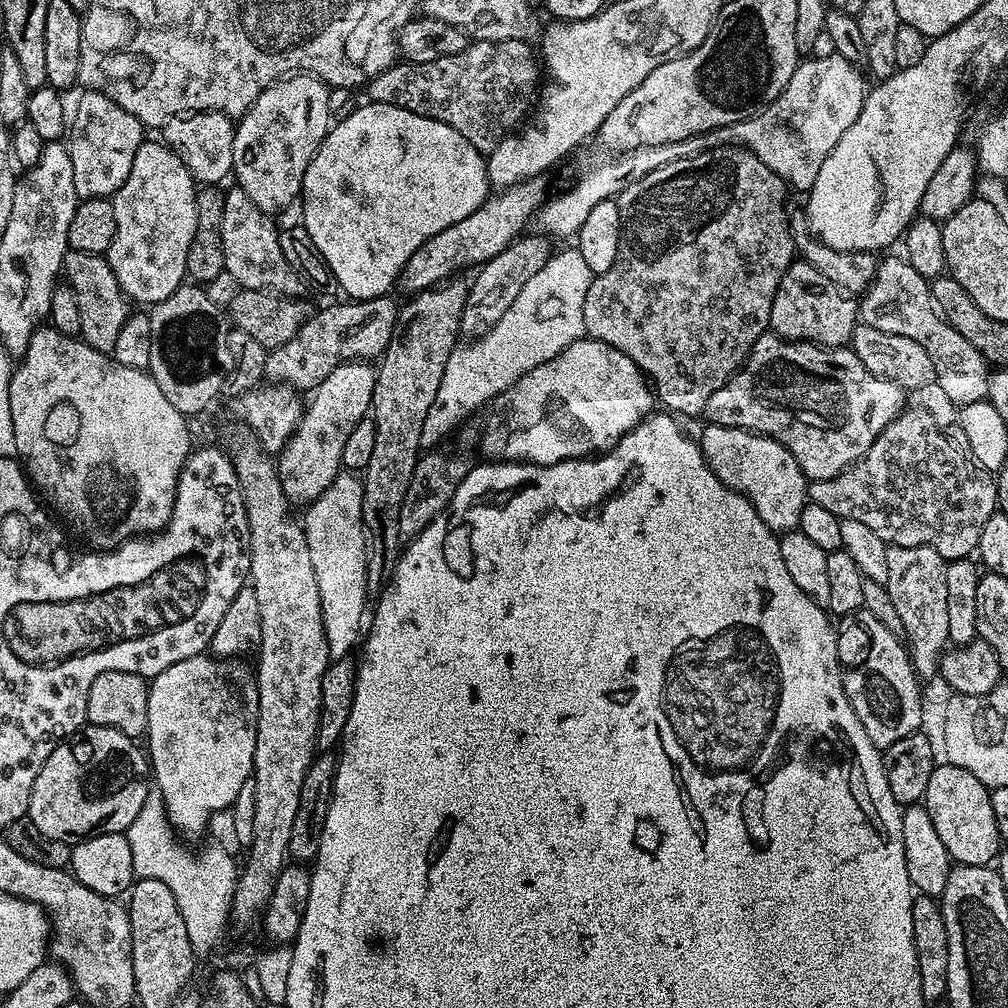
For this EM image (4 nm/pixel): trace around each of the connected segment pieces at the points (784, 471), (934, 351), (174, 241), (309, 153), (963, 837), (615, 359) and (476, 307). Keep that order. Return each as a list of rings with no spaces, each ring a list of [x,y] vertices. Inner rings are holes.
[[[705,423],[698,443],[710,470],[730,490],[742,494],[758,510],[758,518],[777,534],[799,529],[804,505],[809,503],[809,479],[798,466],[794,454],[774,438],[741,428]]]
[[[903,255],[888,256],[879,261],[876,276],[872,285],[859,297],[858,320],[866,326],[874,326],[874,330],[886,330],[890,334],[902,334],[906,338],[914,338],[926,354],[930,354],[930,362],[934,362],[936,383],[946,390],[946,398],[950,398],[957,406],[973,404],[985,399],[988,395],[988,378],[990,365],[984,355],[954,326],[944,321],[943,316],[932,305],[932,290],[929,281],[925,280],[918,270],[909,268]]]
[[[148,138],[138,146],[126,182],[122,182],[110,200],[117,229],[106,259],[124,295],[129,301],[136,303],[137,300],[140,306],[151,306],[170,298],[170,294],[185,283],[186,254],[190,254],[190,242],[194,242],[198,226],[198,185],[172,148],[156,140]]]
[[[293,74],[258,94],[247,114],[239,117],[234,134],[234,180],[262,211],[277,214],[297,203],[306,166],[328,137],[328,95],[330,89],[323,80]]]
[[[947,762],[937,763],[930,774],[922,806],[930,814],[930,822],[934,822],[938,838],[942,838],[942,846],[946,846],[956,864],[991,865],[999,857],[1002,841],[990,807],[990,790],[978,782],[970,770]]]
[[[591,338],[575,340],[553,360],[527,372],[512,388],[495,396],[487,405],[480,448],[492,462],[518,460],[526,464],[557,464],[563,460],[582,460],[608,452],[634,426],[653,411],[654,393],[640,367],[606,342]]]
[[[524,234],[513,240],[509,248],[502,250],[502,254],[490,258],[475,269],[476,277],[468,284],[468,297],[460,323],[461,333],[465,337],[468,335],[468,338],[475,338],[486,334],[494,326],[494,322],[498,322],[498,318],[502,318],[502,314],[510,310],[522,286],[526,286],[526,282],[530,282],[530,278],[534,278],[534,274],[542,270],[542,266],[546,266],[546,262],[554,255],[553,241],[547,235],[528,235]]]

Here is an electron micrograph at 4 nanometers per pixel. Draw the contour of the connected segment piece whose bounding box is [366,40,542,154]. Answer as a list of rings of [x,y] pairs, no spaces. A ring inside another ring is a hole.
[[[477,40],[469,43],[466,50],[448,58],[434,58],[434,62],[397,62],[368,81],[367,99],[378,104],[398,106],[402,110],[410,110],[414,114],[422,114],[438,122],[446,122],[454,126],[454,130],[458,130],[458,134],[462,134],[462,138],[466,138],[466,142],[470,142],[474,150],[487,154],[494,150],[494,146],[498,146],[498,142],[517,131],[518,125],[529,115],[533,107],[542,72],[538,67],[537,53],[536,56],[532,53],[532,47],[533,45],[525,40]]]

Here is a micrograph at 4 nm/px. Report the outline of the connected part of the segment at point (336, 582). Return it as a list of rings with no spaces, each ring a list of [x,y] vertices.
[[[340,474],[320,497],[303,509],[302,527],[310,546],[310,562],[314,562],[314,578],[318,578],[322,626],[326,630],[328,654],[333,661],[347,657],[355,644],[357,647],[366,624],[364,607],[368,604],[370,589],[362,522],[363,489],[359,475]]]

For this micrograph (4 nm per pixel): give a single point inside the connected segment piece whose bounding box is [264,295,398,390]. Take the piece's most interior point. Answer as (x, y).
(354, 331)

